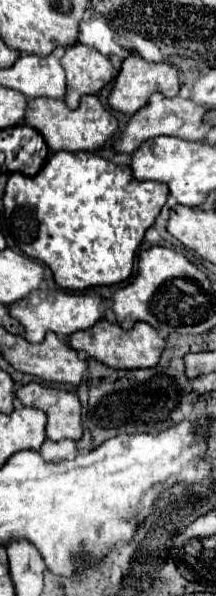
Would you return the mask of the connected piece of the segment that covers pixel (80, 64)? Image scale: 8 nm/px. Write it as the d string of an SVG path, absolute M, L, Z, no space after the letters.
M69 45L61 57L61 63L67 73L65 103L71 109L79 107L83 95L95 95L113 81L113 65L109 57L85 45Z

